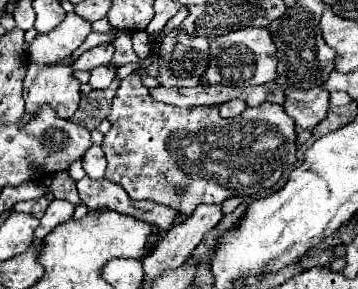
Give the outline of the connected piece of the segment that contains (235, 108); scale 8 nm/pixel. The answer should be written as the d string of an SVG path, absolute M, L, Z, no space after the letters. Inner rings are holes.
M228 100L218 108L220 108L222 118L234 118L234 116L240 116L248 108L248 104L244 100Z

